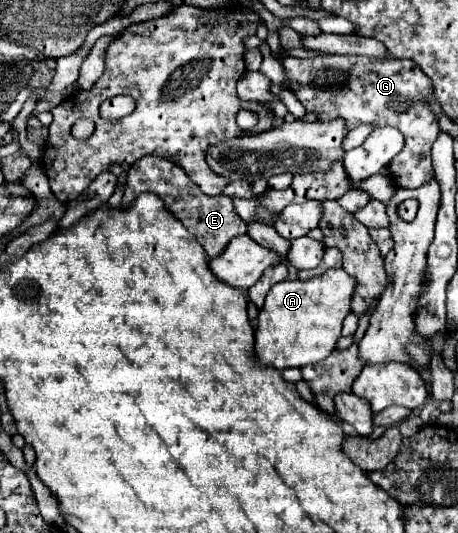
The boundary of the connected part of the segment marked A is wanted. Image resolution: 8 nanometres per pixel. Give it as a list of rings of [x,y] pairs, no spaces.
[[[329,269],[309,281],[285,279],[277,283],[257,317],[255,355],[261,363],[279,371],[289,367],[305,367],[327,359],[341,337],[345,315],[351,311],[351,297],[357,281],[343,269]]]

